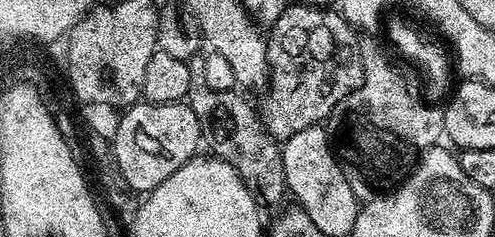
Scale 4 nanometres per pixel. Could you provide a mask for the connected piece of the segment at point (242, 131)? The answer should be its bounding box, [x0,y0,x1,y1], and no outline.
[187,56,287,207]

